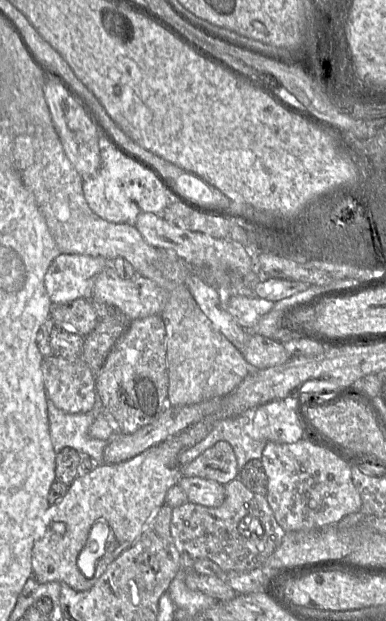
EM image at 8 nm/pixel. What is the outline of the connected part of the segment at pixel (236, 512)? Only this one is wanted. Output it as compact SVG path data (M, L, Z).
M240 414L233 418L220 419L215 423L208 435L185 450L179 456L179 470L181 467L195 460L205 450L219 441L228 442L237 459L238 477L224 485L225 500L219 507L205 507L188 501L187 503L172 509L171 534L174 543L183 556L193 559L206 558L217 564L223 571L247 572L260 568L275 552L281 544L286 531L277 522L274 513L266 498L268 492L268 476L260 459L266 442L256 440L247 433L249 414Z

